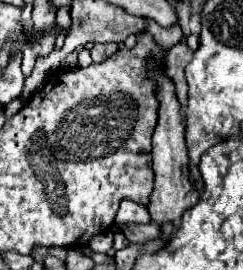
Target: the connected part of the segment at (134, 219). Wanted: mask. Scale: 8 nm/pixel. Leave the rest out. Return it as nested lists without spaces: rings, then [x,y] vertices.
[[[122,200],[120,210],[116,214],[116,232],[124,232],[124,228],[128,224],[150,224],[150,214],[146,210],[146,206],[142,204],[134,204],[130,200]]]

